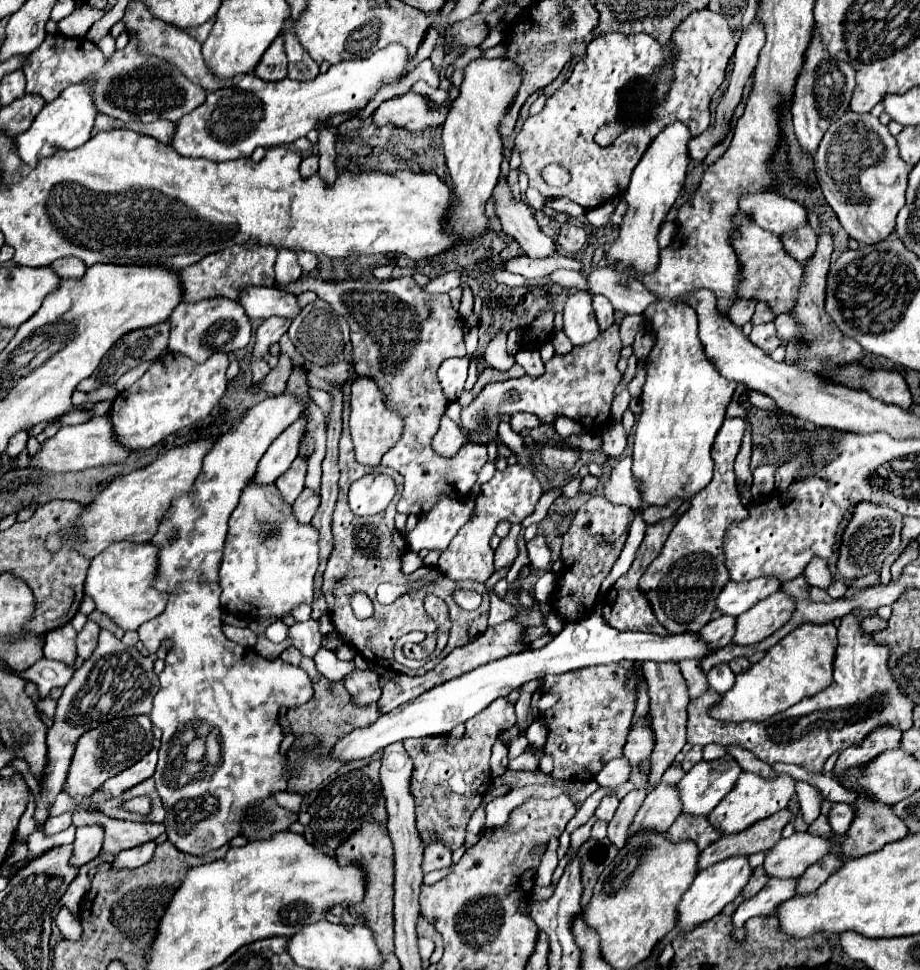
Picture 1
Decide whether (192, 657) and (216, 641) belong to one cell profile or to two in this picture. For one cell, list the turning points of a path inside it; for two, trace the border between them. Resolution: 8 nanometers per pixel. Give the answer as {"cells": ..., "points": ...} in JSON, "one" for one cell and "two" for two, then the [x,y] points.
{"cells":"one","points":[[207,650]]}

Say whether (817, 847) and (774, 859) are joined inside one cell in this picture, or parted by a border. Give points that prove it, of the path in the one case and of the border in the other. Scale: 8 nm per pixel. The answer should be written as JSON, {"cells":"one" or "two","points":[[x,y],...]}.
{"cells":"one","points":[[795,858]]}

